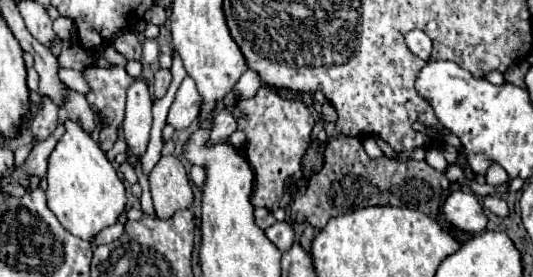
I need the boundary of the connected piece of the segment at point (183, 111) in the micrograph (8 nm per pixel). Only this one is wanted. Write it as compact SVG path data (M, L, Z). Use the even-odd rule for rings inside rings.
M186 77L176 93L176 99L170 107L170 113L168 113L168 123L176 129L184 129L188 127L198 115L200 115L200 109L202 109L202 97L198 95L198 89L196 89L196 83L194 79Z

